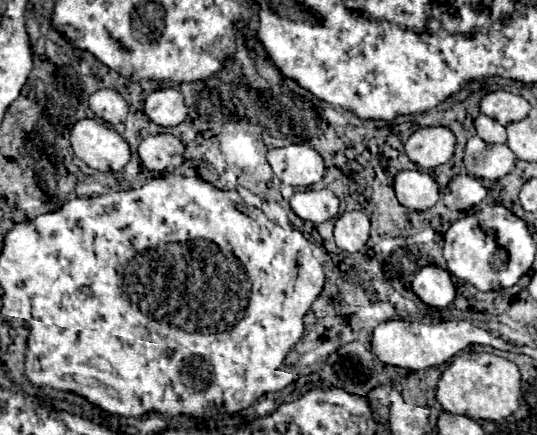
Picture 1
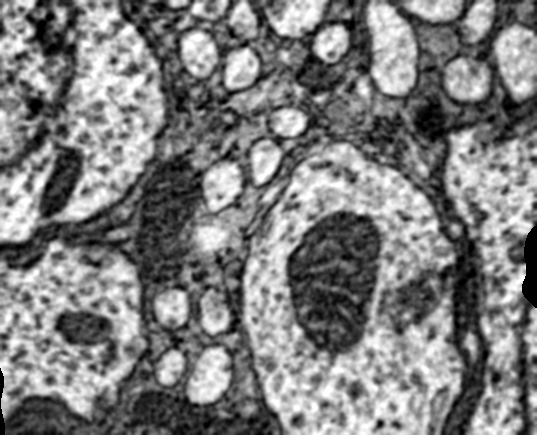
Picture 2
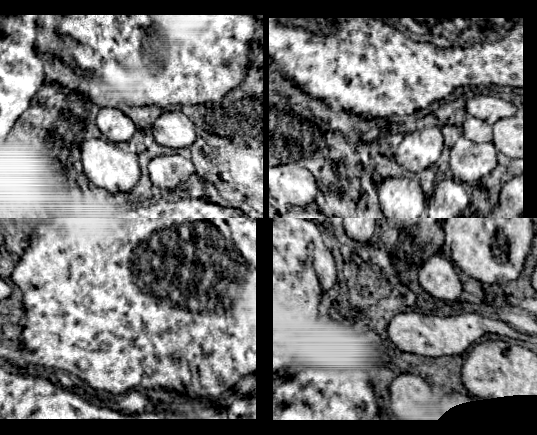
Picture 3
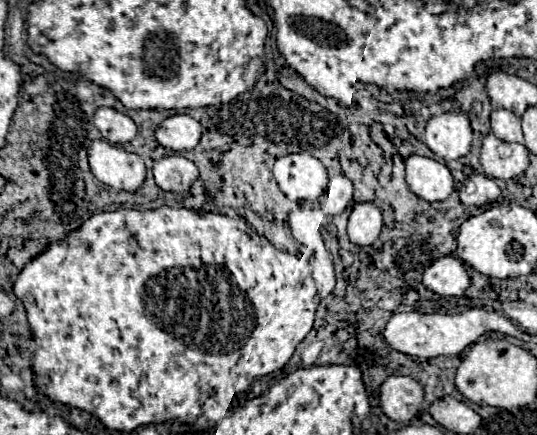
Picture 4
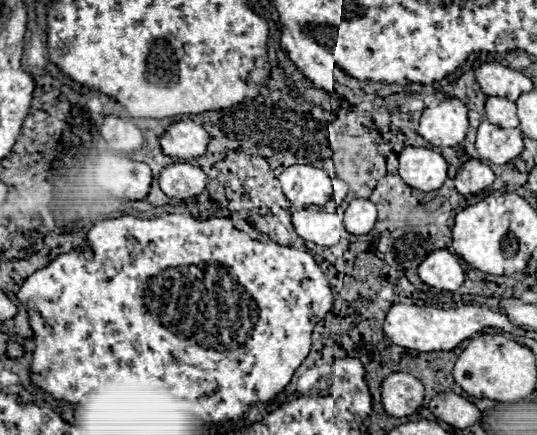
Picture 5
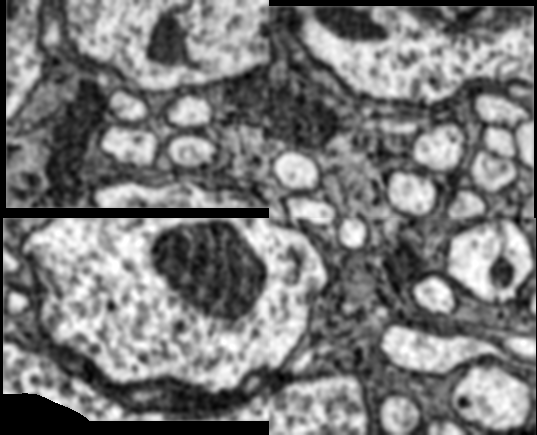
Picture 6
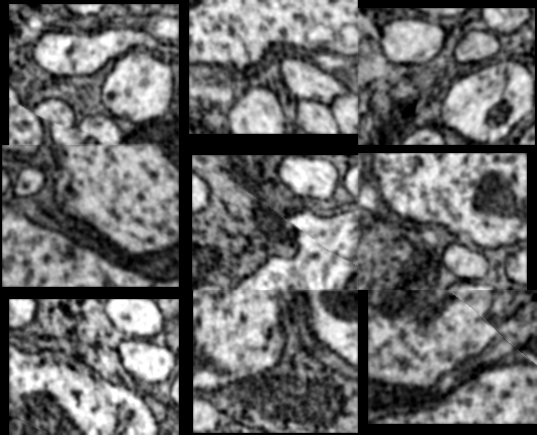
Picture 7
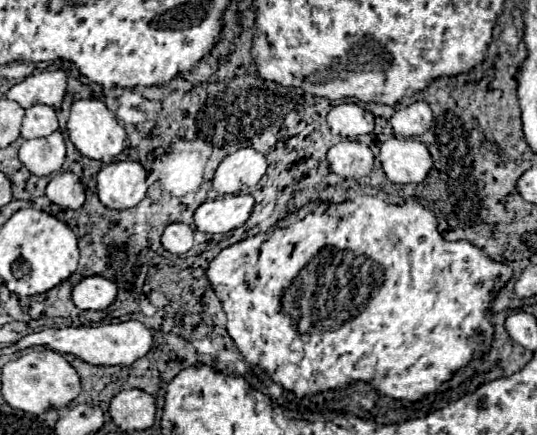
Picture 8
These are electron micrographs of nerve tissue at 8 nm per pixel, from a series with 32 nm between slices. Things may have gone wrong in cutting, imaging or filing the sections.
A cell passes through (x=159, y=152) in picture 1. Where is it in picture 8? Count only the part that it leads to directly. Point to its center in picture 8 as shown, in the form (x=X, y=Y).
(x=352, y=158)

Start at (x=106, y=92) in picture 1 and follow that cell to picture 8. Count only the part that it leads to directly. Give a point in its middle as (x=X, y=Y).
(x=411, y=121)

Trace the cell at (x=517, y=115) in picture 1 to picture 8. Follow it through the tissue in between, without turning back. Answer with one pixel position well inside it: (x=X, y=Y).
(x=45, y=89)

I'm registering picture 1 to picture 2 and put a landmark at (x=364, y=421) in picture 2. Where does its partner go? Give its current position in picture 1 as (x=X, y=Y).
(x=54, y=300)

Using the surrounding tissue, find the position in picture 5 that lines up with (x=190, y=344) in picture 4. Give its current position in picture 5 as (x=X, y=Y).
(x=189, y=341)

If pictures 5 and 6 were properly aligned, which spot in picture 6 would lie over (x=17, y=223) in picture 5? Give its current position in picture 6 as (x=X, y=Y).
(x=14, y=183)

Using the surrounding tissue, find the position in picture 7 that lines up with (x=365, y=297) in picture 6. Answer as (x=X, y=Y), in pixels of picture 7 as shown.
(x=19, y=10)

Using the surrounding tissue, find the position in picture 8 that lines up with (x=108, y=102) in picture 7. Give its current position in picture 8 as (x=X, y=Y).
(x=74, y=393)

